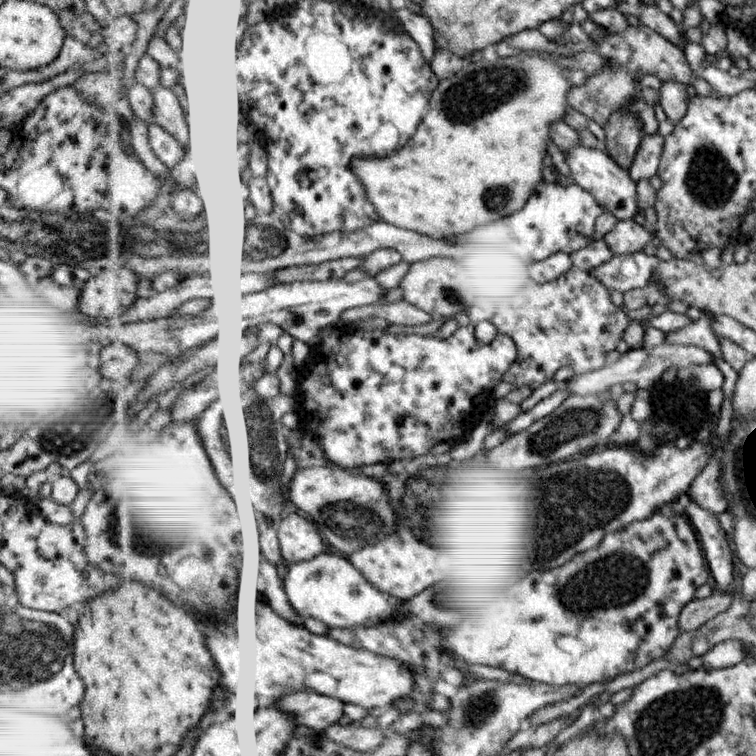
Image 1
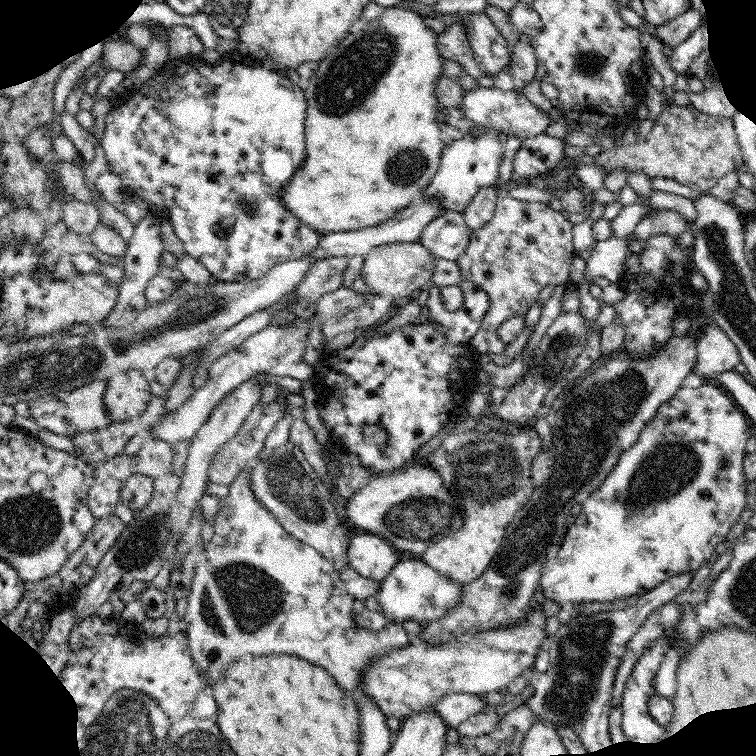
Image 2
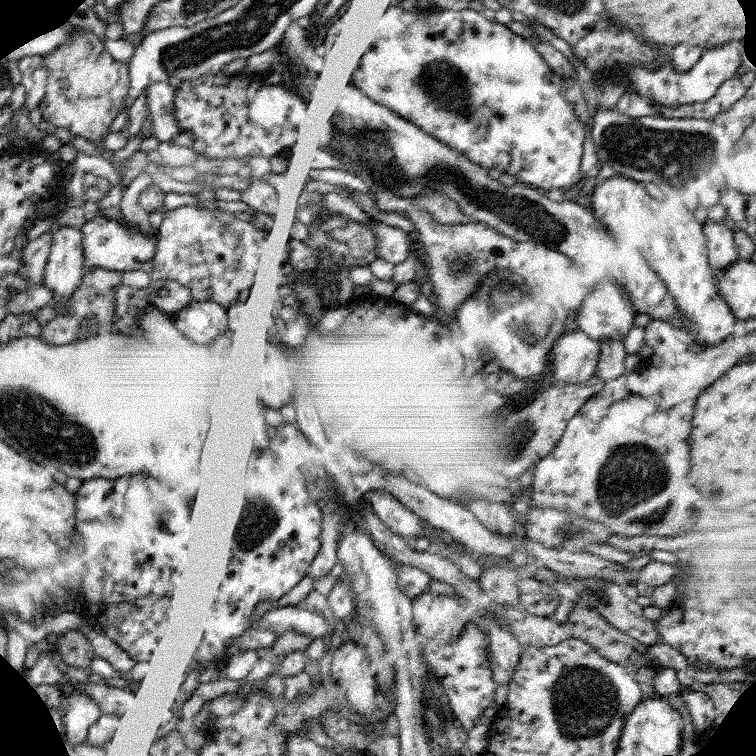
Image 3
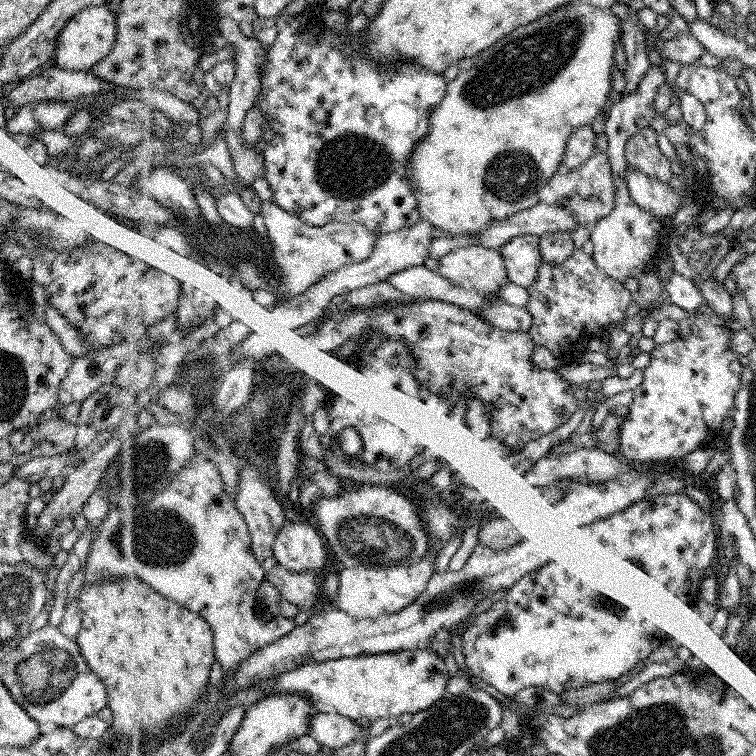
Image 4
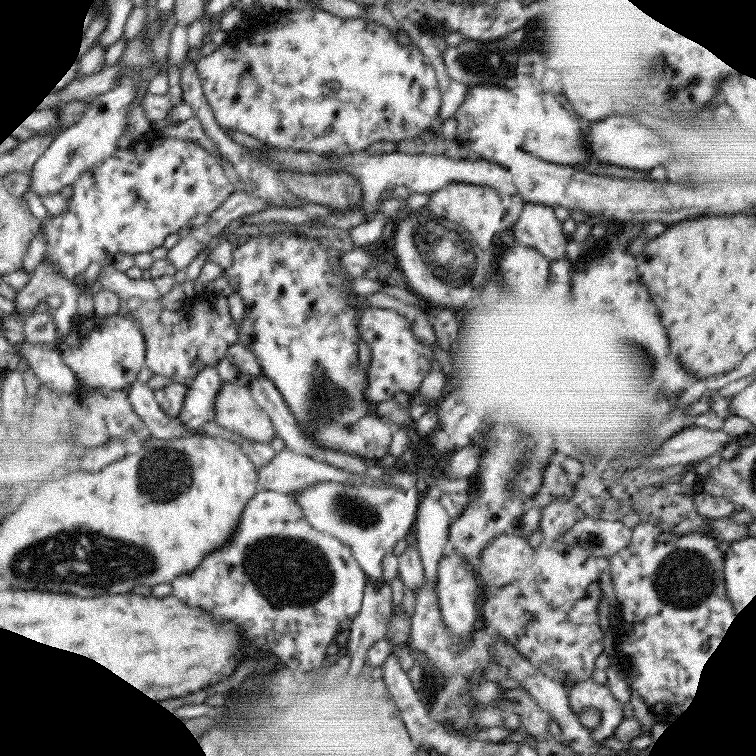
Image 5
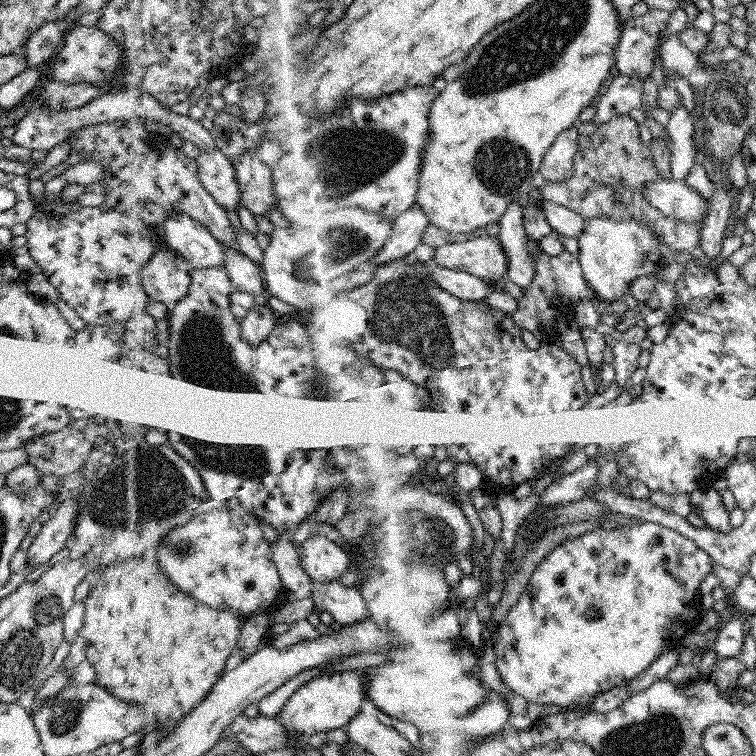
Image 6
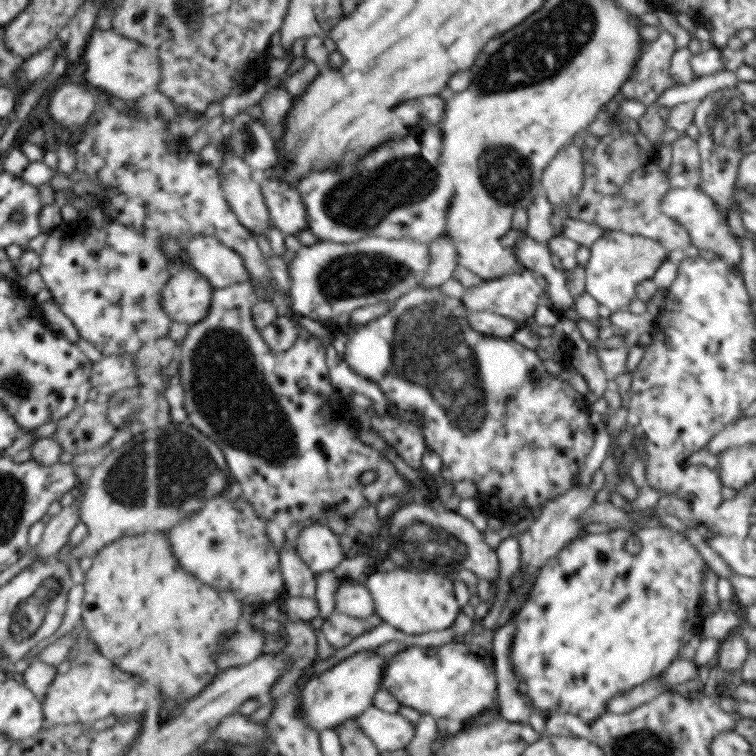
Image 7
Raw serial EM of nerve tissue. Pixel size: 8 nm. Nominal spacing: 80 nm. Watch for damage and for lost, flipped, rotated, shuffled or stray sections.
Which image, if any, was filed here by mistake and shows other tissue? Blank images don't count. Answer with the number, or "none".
none

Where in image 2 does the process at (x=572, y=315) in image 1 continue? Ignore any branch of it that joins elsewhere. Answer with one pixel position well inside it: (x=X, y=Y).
(x=527, y=247)

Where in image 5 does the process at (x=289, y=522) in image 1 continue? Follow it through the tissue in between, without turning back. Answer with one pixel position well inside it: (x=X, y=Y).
(x=525, y=270)

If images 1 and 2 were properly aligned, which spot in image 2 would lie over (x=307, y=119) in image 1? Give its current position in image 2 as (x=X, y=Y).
(x=192, y=178)

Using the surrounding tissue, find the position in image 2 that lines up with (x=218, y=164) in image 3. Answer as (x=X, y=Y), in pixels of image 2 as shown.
(x=609, y=264)

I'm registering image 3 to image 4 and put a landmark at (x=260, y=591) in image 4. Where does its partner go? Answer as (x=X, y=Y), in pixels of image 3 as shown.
(x=632, y=368)

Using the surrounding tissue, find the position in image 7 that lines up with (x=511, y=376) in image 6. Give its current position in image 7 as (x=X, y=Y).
(x=512, y=417)

